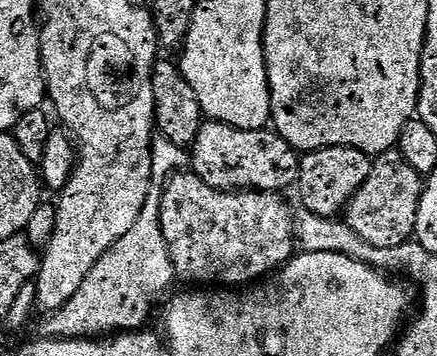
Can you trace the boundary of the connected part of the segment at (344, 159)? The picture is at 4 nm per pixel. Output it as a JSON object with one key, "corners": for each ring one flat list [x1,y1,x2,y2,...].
{"corners":[[328,146,308,151,301,158,295,183,295,191,301,197,300,205,321,218,332,219,340,215,352,200,353,193,365,183,372,167,370,155,350,146]]}

